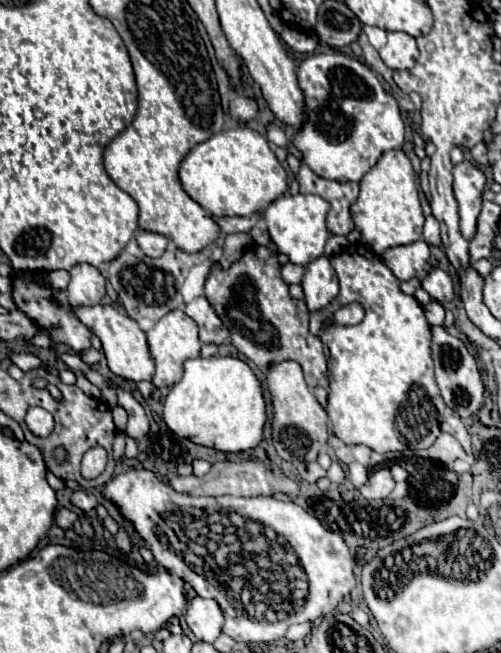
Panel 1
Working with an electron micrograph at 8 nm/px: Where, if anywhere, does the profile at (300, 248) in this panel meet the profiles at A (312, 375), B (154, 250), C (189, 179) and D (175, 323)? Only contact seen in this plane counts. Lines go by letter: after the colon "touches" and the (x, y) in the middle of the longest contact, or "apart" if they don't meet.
A: touches (275, 244)
B: apart
C: touches (273, 201)
D: apart

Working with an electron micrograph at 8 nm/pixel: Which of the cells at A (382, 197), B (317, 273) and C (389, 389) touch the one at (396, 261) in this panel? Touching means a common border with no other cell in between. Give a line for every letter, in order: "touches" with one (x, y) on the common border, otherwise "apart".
A: touches (401, 245)
B: apart
C: touches (389, 269)

